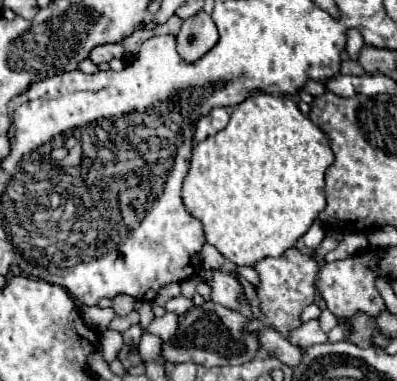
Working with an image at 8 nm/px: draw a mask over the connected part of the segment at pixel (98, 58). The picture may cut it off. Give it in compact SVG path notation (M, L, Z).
M120 43L116 45L100 45L96 49L92 49L90 59L94 63L110 63L112 59L122 59L124 57L124 47Z

